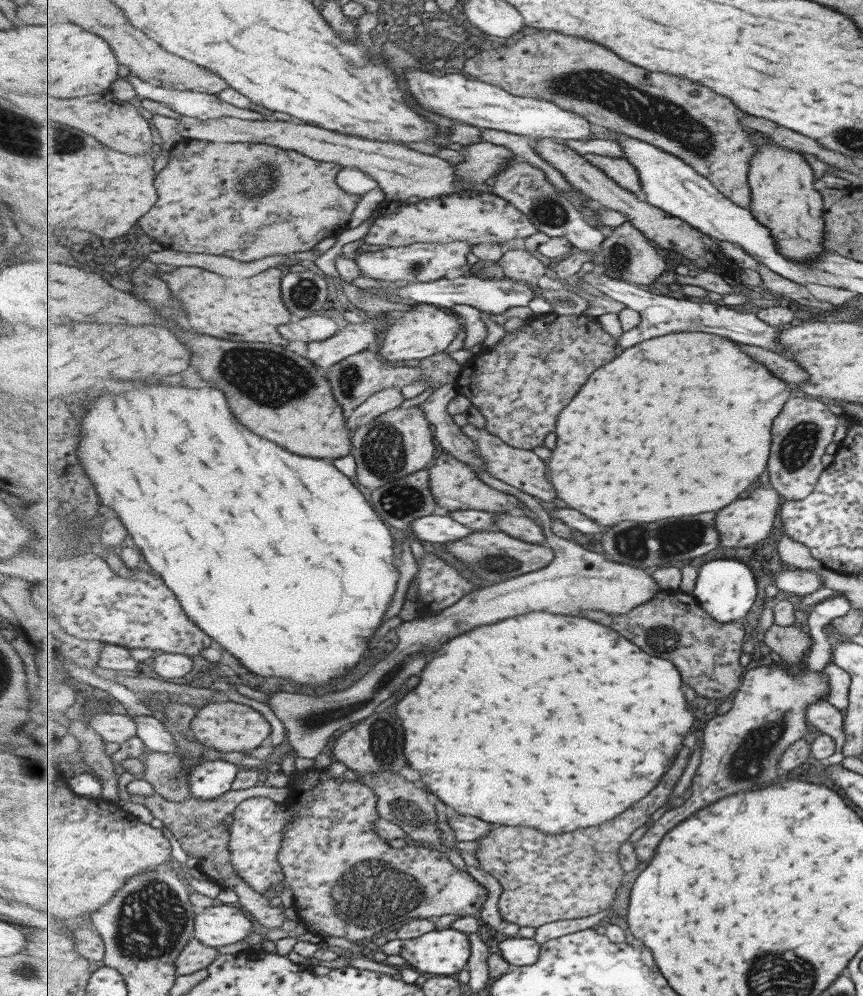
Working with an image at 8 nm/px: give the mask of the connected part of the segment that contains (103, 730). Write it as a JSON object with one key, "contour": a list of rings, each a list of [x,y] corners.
{"contour":[[[97,711],[90,718],[89,725],[107,742],[116,742],[122,745],[137,735],[137,723],[133,716],[128,714],[114,714]]]}

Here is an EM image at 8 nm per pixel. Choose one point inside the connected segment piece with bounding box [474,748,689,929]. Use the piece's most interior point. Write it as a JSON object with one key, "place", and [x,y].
{"place":[543,882]}

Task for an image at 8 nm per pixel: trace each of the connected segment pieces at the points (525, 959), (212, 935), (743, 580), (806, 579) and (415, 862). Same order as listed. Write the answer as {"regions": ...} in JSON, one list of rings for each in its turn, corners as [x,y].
{"regions":[[[[506,937],[498,944],[498,952],[513,967],[535,964],[541,958],[541,950],[543,946],[534,937]]],[[[221,904],[197,912],[195,937],[209,946],[221,948],[245,940],[251,928],[253,922],[243,908]]],[[[711,560],[699,568],[698,578],[693,587],[692,594],[695,595],[703,610],[709,611],[713,618],[719,622],[735,622],[742,618],[744,620],[757,602],[757,578],[753,570],[739,560]]],[[[792,567],[776,574],[774,581],[782,595],[794,593],[805,596],[805,594],[811,594],[822,586],[822,576],[819,576],[819,573]]],[[[312,768],[310,771],[298,772],[292,776],[290,782],[292,789],[291,798],[286,800],[286,804],[290,806],[291,811],[295,811],[293,824],[289,824],[285,828],[285,840],[282,850],[280,851],[279,859],[285,873],[284,885],[287,885],[293,894],[294,908],[300,915],[300,920],[305,922],[308,932],[313,934],[316,939],[326,938],[327,936],[341,936],[349,941],[363,940],[363,938],[371,938],[381,930],[391,929],[397,924],[401,926],[409,924],[409,921],[419,919],[436,919],[445,914],[456,914],[461,917],[479,916],[483,905],[487,902],[488,891],[469,873],[461,872],[455,864],[451,864],[447,852],[439,852],[439,850],[431,850],[429,846],[421,844],[421,846],[404,848],[393,848],[385,842],[385,838],[377,832],[377,822],[381,821],[381,814],[378,813],[379,797],[369,784],[365,785],[358,780],[349,781],[345,778],[334,779],[327,770],[320,771]]]]}

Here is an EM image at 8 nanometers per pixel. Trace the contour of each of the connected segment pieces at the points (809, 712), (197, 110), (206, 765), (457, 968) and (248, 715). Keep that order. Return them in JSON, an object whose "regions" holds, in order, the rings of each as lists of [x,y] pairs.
{"regions":[[[[825,699],[818,700],[806,706],[805,716],[812,730],[826,734],[833,739],[833,754],[827,756],[824,762],[828,765],[841,765],[841,760],[844,758],[842,748],[845,733],[843,732],[843,717],[840,710]]],[[[129,72],[127,81],[133,85],[137,100],[149,99],[168,104],[173,111],[197,119],[211,120],[229,116],[243,120],[269,120],[269,116],[242,109],[234,104],[225,102],[218,95],[212,95],[201,90],[181,90],[175,87],[159,85],[156,82],[144,81]]],[[[222,759],[204,760],[190,770],[191,796],[203,800],[222,797],[232,789],[240,771],[240,766]]],[[[449,926],[447,929],[437,929],[411,940],[403,940],[397,937],[374,949],[385,956],[400,956],[406,961],[407,966],[417,970],[420,974],[431,973],[436,976],[451,977],[467,969],[472,954],[468,935],[468,933],[455,930]]],[[[220,699],[201,707],[193,719],[192,732],[197,741],[217,751],[242,753],[255,750],[263,742],[267,742],[271,734],[271,724],[259,710],[251,706]]]]}

